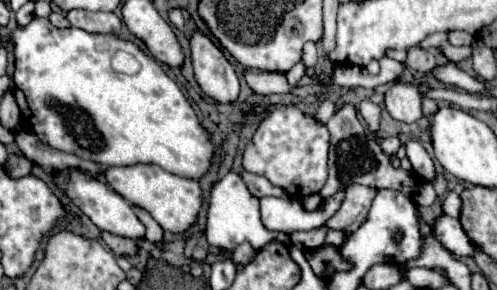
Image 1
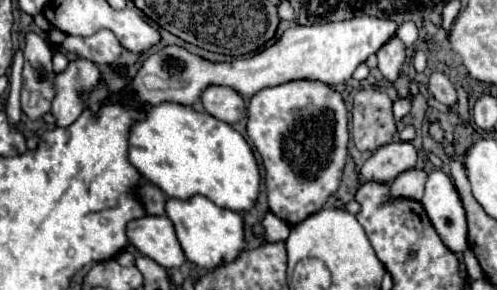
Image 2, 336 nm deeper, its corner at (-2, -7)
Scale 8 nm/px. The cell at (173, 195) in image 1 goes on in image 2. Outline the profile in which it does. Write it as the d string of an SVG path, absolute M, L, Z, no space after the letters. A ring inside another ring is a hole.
M192 195L190 199L168 199L166 215L174 223L176 237L182 245L186 259L196 263L198 267L212 269L222 263L228 263L230 259L236 259L244 247L242 215L236 211L214 205L204 195Z

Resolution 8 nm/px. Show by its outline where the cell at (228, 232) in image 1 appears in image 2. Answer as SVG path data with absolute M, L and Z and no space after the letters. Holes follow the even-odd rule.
M266 213L262 219L262 239L266 243L278 243L278 241L286 241L290 235L290 225L286 225L282 219L278 219L274 213Z

